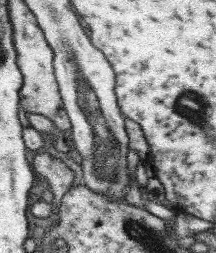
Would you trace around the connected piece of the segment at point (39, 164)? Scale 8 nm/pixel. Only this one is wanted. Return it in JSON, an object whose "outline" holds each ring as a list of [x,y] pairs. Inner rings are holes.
{"outline":[[[46,151],[36,152],[34,155],[35,172],[47,180],[55,196],[55,213],[59,213],[61,197],[71,189],[75,181],[75,171],[67,167],[62,157],[53,157]]]}

